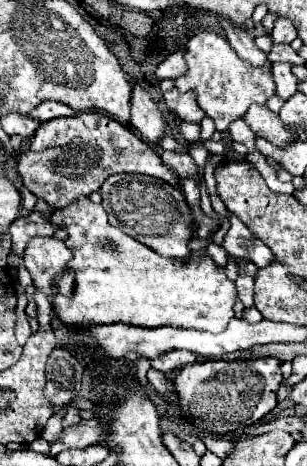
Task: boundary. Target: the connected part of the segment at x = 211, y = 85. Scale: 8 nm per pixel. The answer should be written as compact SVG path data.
M201 32L187 42L187 64L189 70L175 80L179 92L195 90L197 104L201 110L213 118L217 130L223 134L227 126L241 118L251 104L265 106L271 96L275 96L275 84L269 68L257 68L239 60L229 42L215 32Z

